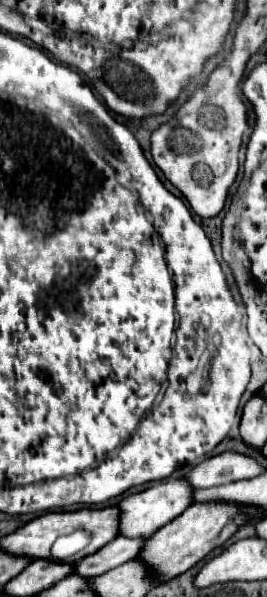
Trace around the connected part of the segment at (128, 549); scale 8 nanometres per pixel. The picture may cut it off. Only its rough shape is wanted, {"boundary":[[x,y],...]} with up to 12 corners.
{"boundary":[[115,537],[73,565],[85,579],[135,559],[145,539]]}

